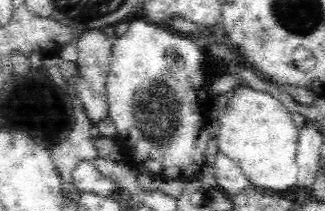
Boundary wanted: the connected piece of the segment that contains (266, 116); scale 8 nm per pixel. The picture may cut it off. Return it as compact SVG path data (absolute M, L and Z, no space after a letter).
M239 85L229 95L229 105L223 111L223 117L219 119L219 133L217 133L217 145L223 157L229 157L235 161L235 165L241 169L245 179L255 189L267 189L267 191L289 191L295 187L297 179L297 143L299 143L299 129L293 123L293 115L289 109L275 97L263 91L255 91L249 85Z

